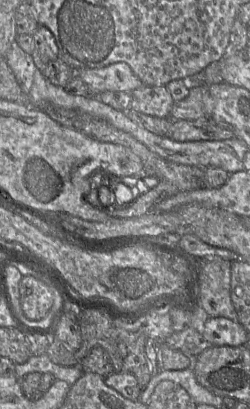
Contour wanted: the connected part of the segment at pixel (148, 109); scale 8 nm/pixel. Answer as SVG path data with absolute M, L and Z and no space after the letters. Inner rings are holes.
M141 86L131 92L130 109L146 115L169 118L174 100L166 86Z

